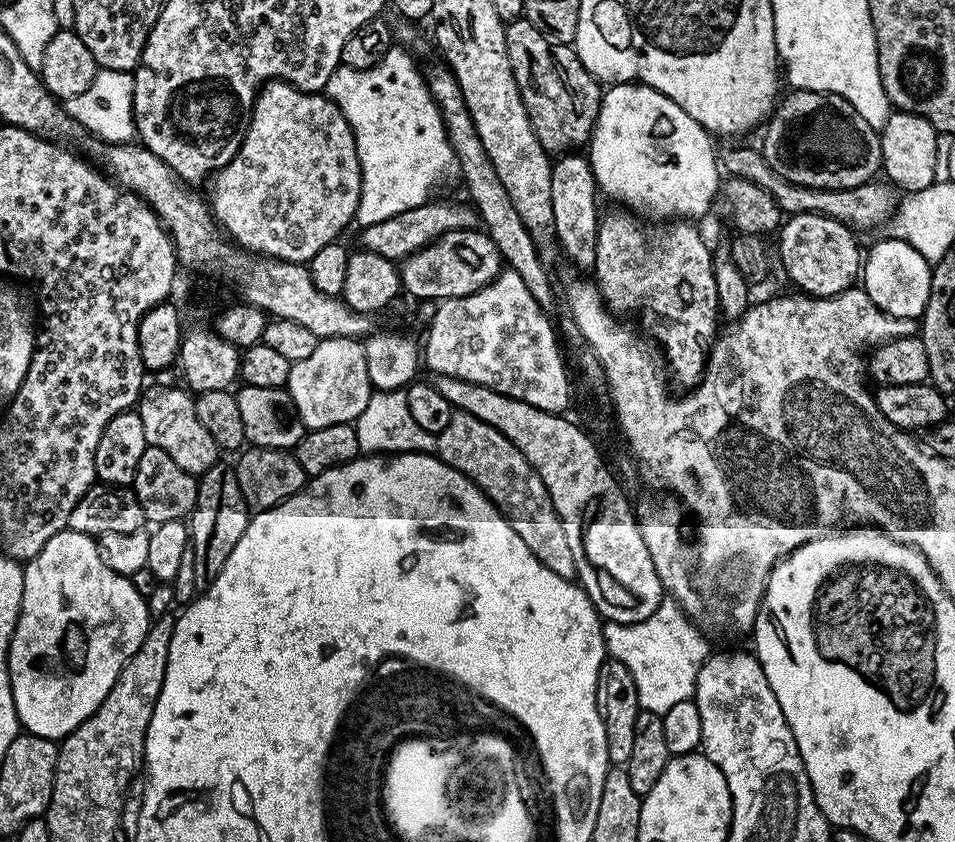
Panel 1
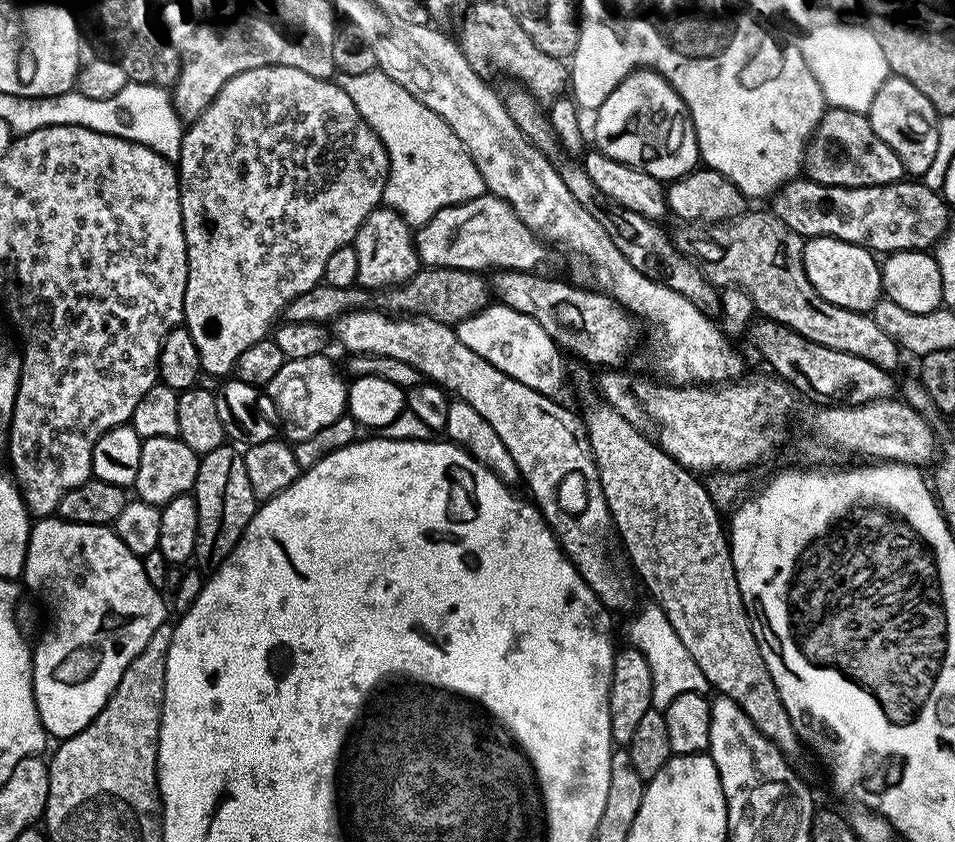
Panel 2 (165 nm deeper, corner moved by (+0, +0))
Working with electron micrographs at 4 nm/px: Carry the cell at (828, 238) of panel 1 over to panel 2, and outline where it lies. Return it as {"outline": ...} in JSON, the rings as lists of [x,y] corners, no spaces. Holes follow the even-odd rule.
{"outline":[[[829,234],[812,237],[809,235],[804,241],[802,262],[806,278],[810,278],[810,286],[814,286],[814,290],[818,290],[818,294],[822,294],[822,298],[826,298],[826,302],[834,306],[871,313],[882,299],[882,264],[867,248],[839,240]]]}

